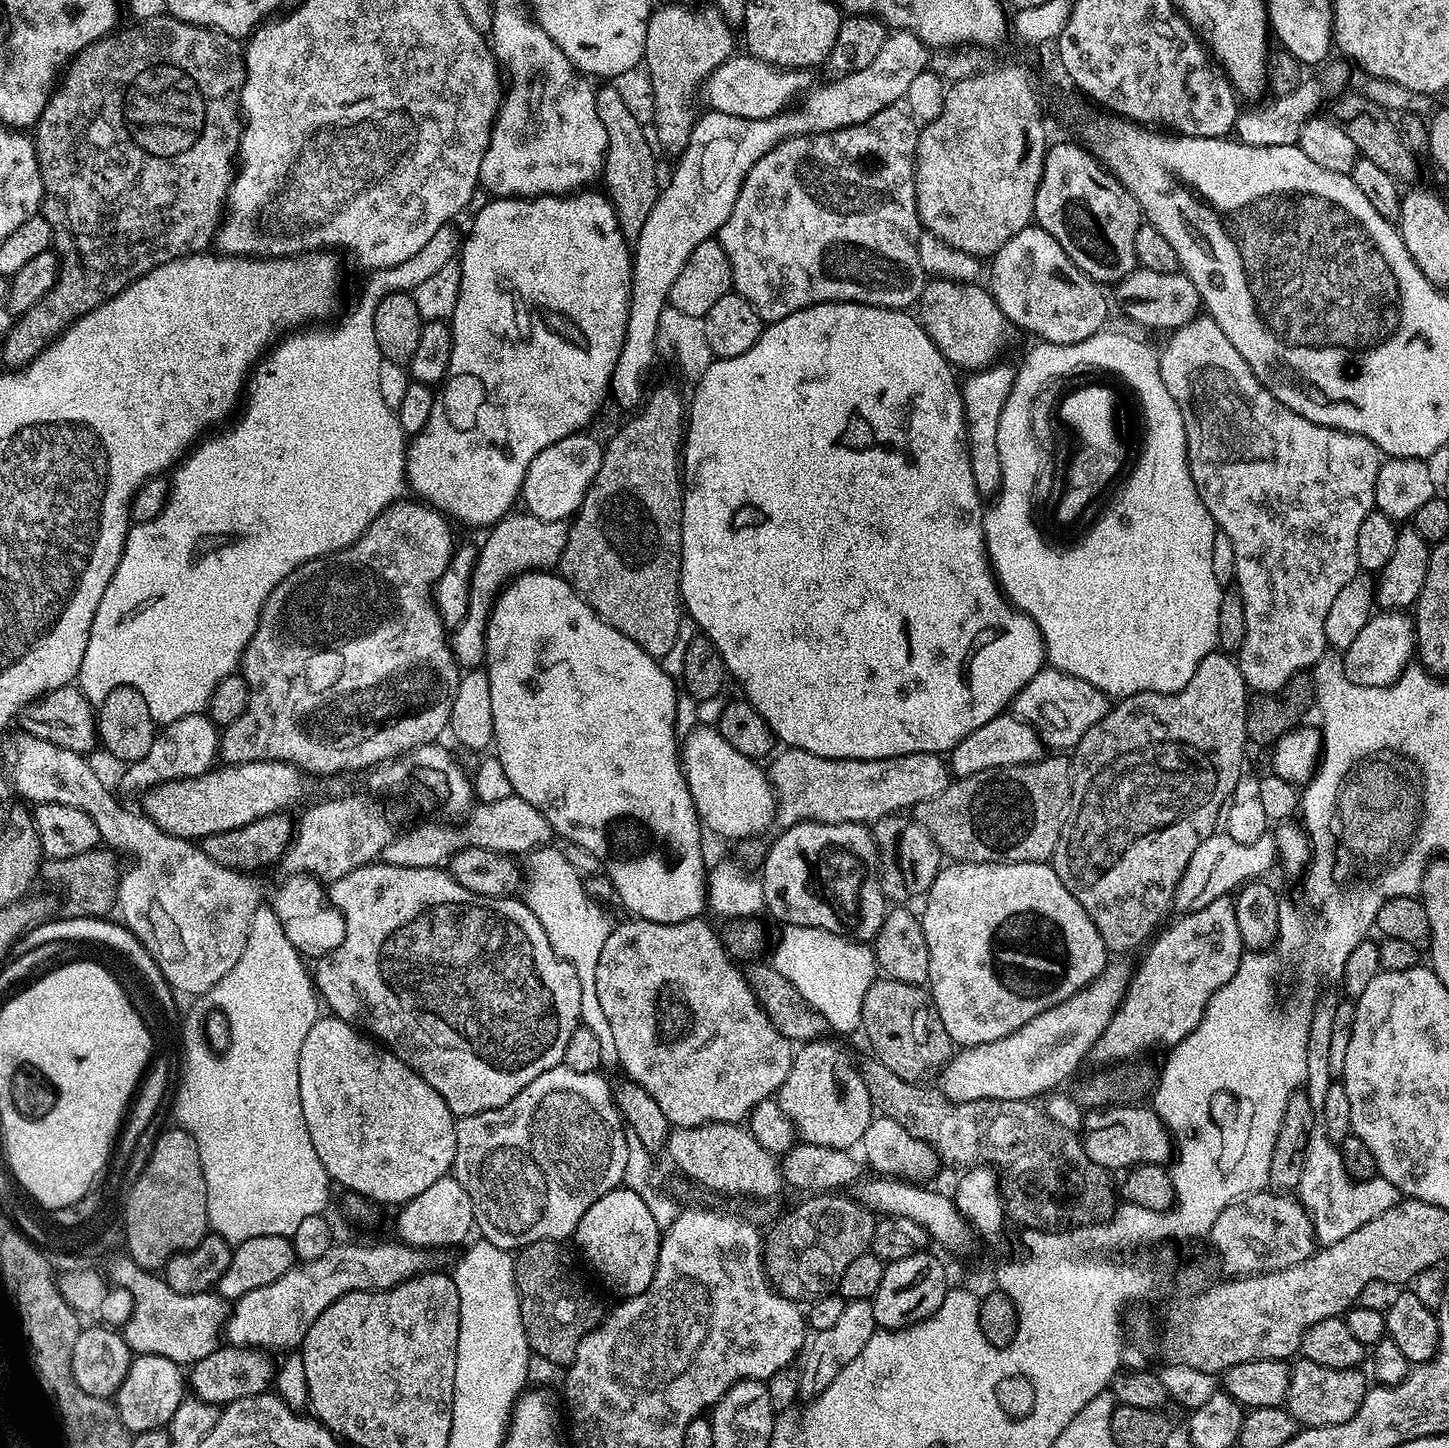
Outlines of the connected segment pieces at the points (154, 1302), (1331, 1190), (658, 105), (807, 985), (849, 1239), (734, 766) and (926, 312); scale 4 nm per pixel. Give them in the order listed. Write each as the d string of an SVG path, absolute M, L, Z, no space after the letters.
M135 1259L116 1260L112 1264L112 1284L125 1288L132 1293L134 1307L132 1317L123 1325L122 1331L125 1340L131 1345L133 1351L146 1356L161 1356L170 1358L181 1366L191 1366L214 1354L221 1347L222 1333L225 1331L230 1315L229 1301L215 1291L199 1292L198 1294L178 1294L164 1281L163 1275L155 1271L140 1267Z
M1318 1126L1310 1134L1310 1142L1306 1149L1306 1166L1302 1166L1298 1199L1306 1215L1312 1219L1317 1245L1327 1246L1334 1242L1342 1242L1342 1238L1354 1234L1354 1230L1378 1218L1378 1214L1386 1214L1386 1210L1400 1203L1402 1197L1395 1186L1386 1182L1379 1174L1372 1180L1350 1178L1350 1174L1346 1174L1346 1166L1342 1166L1339 1147L1332 1143L1327 1131Z
M668 4L665 8L657 7L648 17L646 26L646 46L644 47L643 67L648 67L648 76L652 79L652 108L656 113L652 120L656 123L654 140L661 149L679 154L684 151L686 142L690 142L692 127L696 124L697 109L692 109L692 95L707 80L708 75L722 62L726 62L737 51L736 40L732 37L733 25L729 24L715 6L708 8L687 8L684 4Z
M793 924L783 931L770 957L772 967L802 994L831 1031L857 1031L861 1027L862 998L866 998L866 990L878 979L875 951L867 943L857 942L828 926L807 928Z
M812 1194L797 1206L793 1212L788 1212L776 1225L773 1226L769 1232L763 1237L764 1242L764 1273L768 1275L768 1282L772 1285L775 1291L780 1295L785 1296L787 1300L795 1300L797 1302L811 1302L816 1300L819 1296L825 1294L832 1294L837 1291L838 1284L842 1278L842 1274L846 1274L846 1266L850 1266L850 1262L854 1262L854 1258L858 1258L862 1253L869 1251L872 1246L872 1240L875 1237L876 1225L878 1223L877 1217L870 1211L869 1208L858 1203L855 1198L844 1196L846 1194Z
M697 726L682 740L684 777L694 798L700 823L716 836L744 840L771 826L778 816L778 797L768 781L767 771L757 761L740 754L716 726Z
M929 279L925 283L924 293L921 294L918 301L919 308L918 316L924 329L928 332L928 337L938 346L938 350L946 357L953 369L979 370L997 363L999 356L996 355L1003 350L1004 343L1008 340L1010 325L1008 319L1002 314L998 302L992 297L991 291L985 285L983 288L980 282L963 284L960 280Z

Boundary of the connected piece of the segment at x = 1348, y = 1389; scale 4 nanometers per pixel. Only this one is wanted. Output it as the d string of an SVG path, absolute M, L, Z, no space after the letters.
M1303 1358L1291 1365L1292 1377L1288 1387L1286 1409L1296 1420L1297 1425L1306 1428L1318 1426L1334 1426L1354 1418L1358 1406L1362 1406L1362 1398L1368 1393L1370 1380L1363 1371L1355 1368L1327 1368L1318 1366L1318 1362L1310 1362Z

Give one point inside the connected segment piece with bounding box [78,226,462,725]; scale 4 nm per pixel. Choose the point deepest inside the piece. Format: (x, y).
(317, 457)

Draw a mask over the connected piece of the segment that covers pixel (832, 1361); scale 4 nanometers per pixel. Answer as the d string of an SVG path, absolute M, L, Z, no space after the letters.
M867 1300L847 1301L837 1324L830 1326L830 1330L815 1333L807 1345L806 1355L803 1357L804 1365L799 1365L798 1368L801 1397L820 1396L822 1390L826 1390L826 1386L830 1386L830 1382L834 1382L834 1378L838 1378L840 1371L846 1366L850 1366L850 1362L854 1362L854 1358L858 1358L858 1354L862 1354L862 1346L866 1346L866 1342L870 1342L870 1338L876 1331L878 1331L878 1327L871 1303Z

